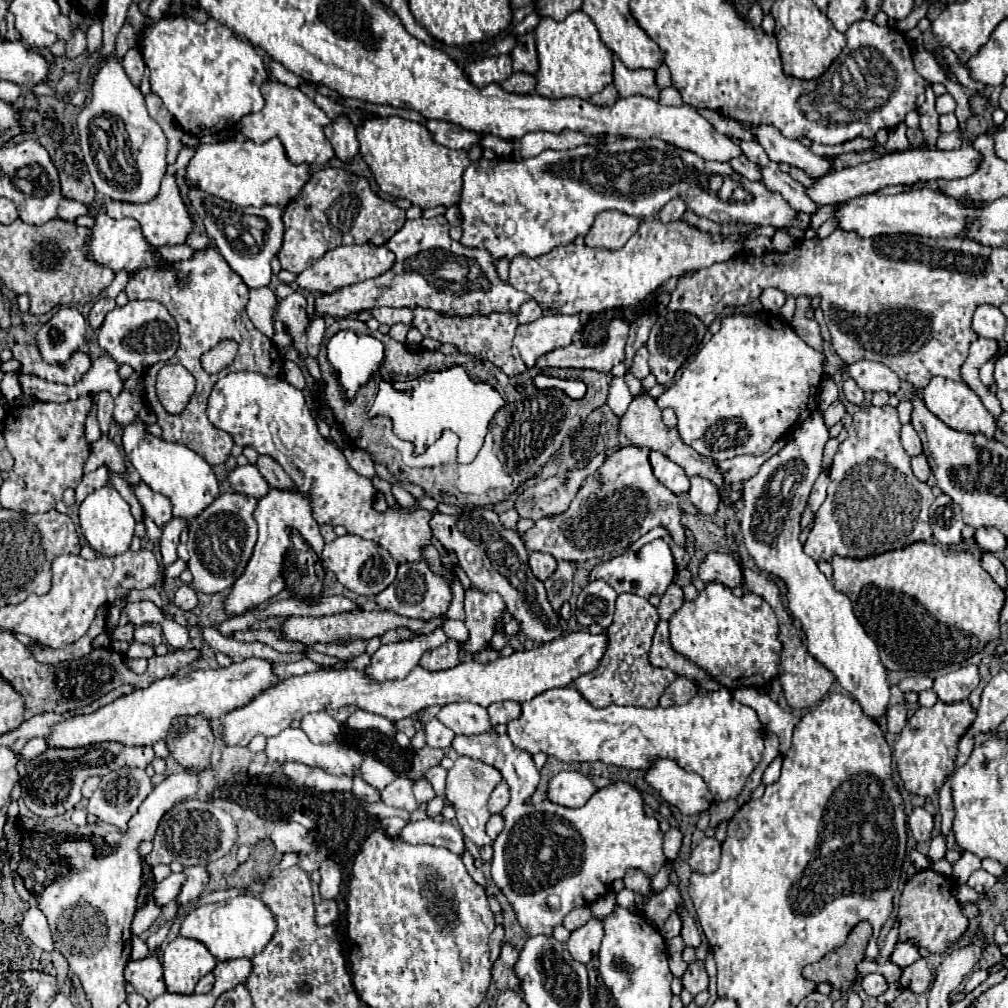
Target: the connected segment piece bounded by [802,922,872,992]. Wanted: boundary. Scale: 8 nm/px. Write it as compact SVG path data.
M860 922L848 936L848 944L830 956L824 956L822 960L808 964L804 968L804 976L812 982L827 982L840 992L848 992L852 984L858 980L858 962L864 960L864 950L870 940L870 924Z

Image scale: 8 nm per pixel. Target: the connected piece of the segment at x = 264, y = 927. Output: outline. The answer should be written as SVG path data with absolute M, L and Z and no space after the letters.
M236 896L228 898L226 902L202 904L186 916L180 930L182 936L190 936L204 942L216 960L252 958L266 948L274 932L276 932L276 916L256 896Z

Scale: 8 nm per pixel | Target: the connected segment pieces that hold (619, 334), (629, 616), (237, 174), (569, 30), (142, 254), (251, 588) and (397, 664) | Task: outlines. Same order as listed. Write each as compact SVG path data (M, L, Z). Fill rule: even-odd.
M614 318L608 326L608 336L598 346L566 346L542 356L536 366L540 370L558 366L558 368L592 368L598 372L610 372L614 364L624 362L624 346L628 340L628 324L620 318Z
M620 594L616 600L614 622L608 626L608 646L606 652L592 672L586 672L574 680L574 688L586 696L590 704L596 708L604 708L610 704L618 706L644 706L654 708L658 706L658 698L676 678L672 670L654 668L648 662L648 652L652 646L652 636L658 624L656 608L642 596L636 594Z
M272 138L264 144L254 144L252 140L236 142L214 142L202 144L194 158L190 160L186 180L190 184L200 184L204 192L234 202L238 206L278 206L284 208L302 186L310 180L308 164L292 164L284 152L284 146L278 138ZM204 180L210 180L208 184Z
M572 12L562 22L556 22L554 18L542 18L534 32L540 64L538 72L534 74L538 96L590 98L612 84L612 52L600 40L596 24L584 12Z
M100 206L92 208L90 212L94 218L96 218L96 226L92 228L92 240L88 242L88 248L90 248L90 258L114 272L120 272L120 270L126 270L128 274L134 274L138 272L140 268L144 268L146 264L158 264L160 258L154 256L152 252L152 246L146 244L144 236L142 236L142 230L138 228L138 222L136 220L130 220L130 218L124 218L124 220L112 220L110 216L106 216L106 212L102 212Z
M270 488L268 494L258 500L258 506L254 510L254 520L258 524L258 542L254 546L250 562L244 568L244 574L236 578L230 594L224 600L224 612L228 616L240 616L246 610L270 600L272 596L276 596L284 590L284 578L282 578L282 560L284 558L282 556L290 544L290 530L298 530L304 536L304 540L318 554L322 554L322 548L324 548L324 540L322 540L318 524L312 516L310 496L300 492L298 488L294 488L294 490Z
M436 628L430 636L416 636L410 642L384 644L372 654L372 660L364 668L364 674L374 682L402 680L420 662L426 648L436 648L446 640L448 636L444 634L444 630Z

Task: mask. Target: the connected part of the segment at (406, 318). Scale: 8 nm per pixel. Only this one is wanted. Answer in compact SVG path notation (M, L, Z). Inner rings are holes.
M381 307L371 309L369 312L380 324L387 324L391 327L398 322L402 322L410 328L413 327L413 314L409 308Z

